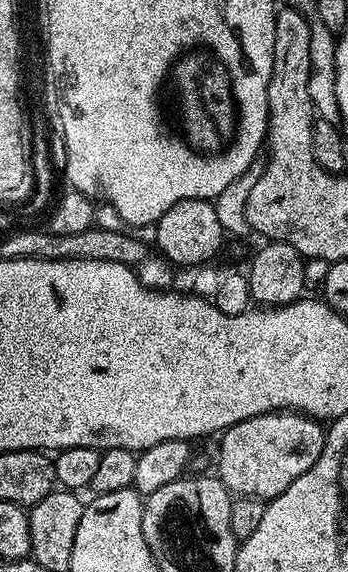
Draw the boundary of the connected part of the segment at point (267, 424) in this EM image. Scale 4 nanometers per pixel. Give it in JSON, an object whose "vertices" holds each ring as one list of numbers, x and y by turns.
{"vertices":[[275,412,240,420,221,431,221,438,222,443,218,446,216,474,222,479,226,489,234,496,269,500,283,494,288,488,288,484,292,484,297,478,304,476,304,472,308,472,308,468,312,468,312,464,316,464,316,460,320,460,320,452,324,452,326,443,326,430,319,419,307,418,305,414]]}

